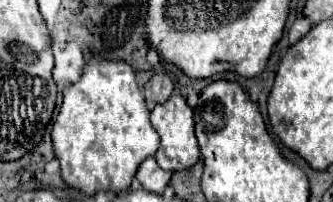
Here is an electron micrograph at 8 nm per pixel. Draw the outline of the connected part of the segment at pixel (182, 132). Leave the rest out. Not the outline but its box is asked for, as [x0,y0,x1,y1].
[151,94,199,172]

